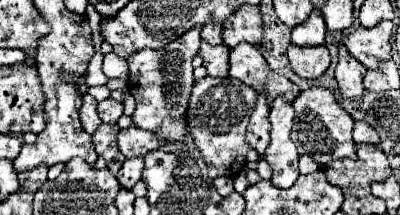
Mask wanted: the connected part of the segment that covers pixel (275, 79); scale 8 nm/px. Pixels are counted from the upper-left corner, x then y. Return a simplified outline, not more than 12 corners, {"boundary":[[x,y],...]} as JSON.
{"boundary":[[254,44],[230,52],[230,76],[266,94],[268,106],[300,90],[270,70]]}

